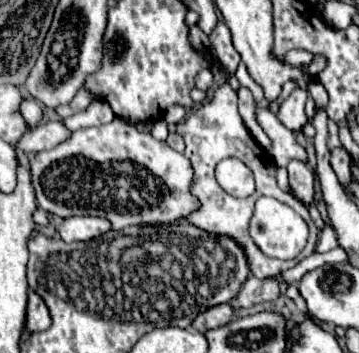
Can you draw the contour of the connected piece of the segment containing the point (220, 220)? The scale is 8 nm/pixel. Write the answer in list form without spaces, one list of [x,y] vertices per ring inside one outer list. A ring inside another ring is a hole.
[[[228,83],[222,85],[220,89],[216,89],[214,97],[204,103],[200,109],[196,109],[186,121],[182,121],[182,125],[178,127],[178,133],[182,135],[184,143],[186,143],[186,149],[184,149],[184,155],[190,159],[192,163],[192,169],[194,169],[194,179],[192,179],[192,195],[198,199],[200,203],[200,209],[198,211],[192,211],[190,215],[186,215],[186,221],[208,231],[208,233],[214,233],[214,235],[228,235],[228,237],[234,237],[246,251],[246,257],[248,257],[248,265],[250,265],[250,271],[252,275],[256,277],[276,277],[276,275],[282,275],[286,269],[294,267],[300,259],[308,257],[314,253],[316,249],[316,241],[318,241],[318,229],[316,225],[312,223],[306,207],[296,201],[292,195],[288,195],[286,191],[282,191],[276,183],[276,165],[270,161],[268,153],[264,149],[258,147],[258,143],[252,139],[252,135],[248,133],[246,125],[242,123],[242,117],[238,111],[238,97]],[[226,157],[236,157],[240,159],[252,173],[254,173],[254,179],[256,179],[256,191],[254,195],[246,197],[246,199],[234,199],[232,195],[228,195],[214,179],[214,167],[226,159]],[[262,195],[270,195],[270,197],[276,197],[278,201],[290,205],[296,213],[300,213],[300,217],[308,223],[310,227],[310,237],[308,237],[308,245],[306,249],[292,261],[276,261],[276,259],[270,259],[266,255],[260,253],[260,249],[250,241],[250,235],[248,235],[248,221],[254,213],[254,201]]]

